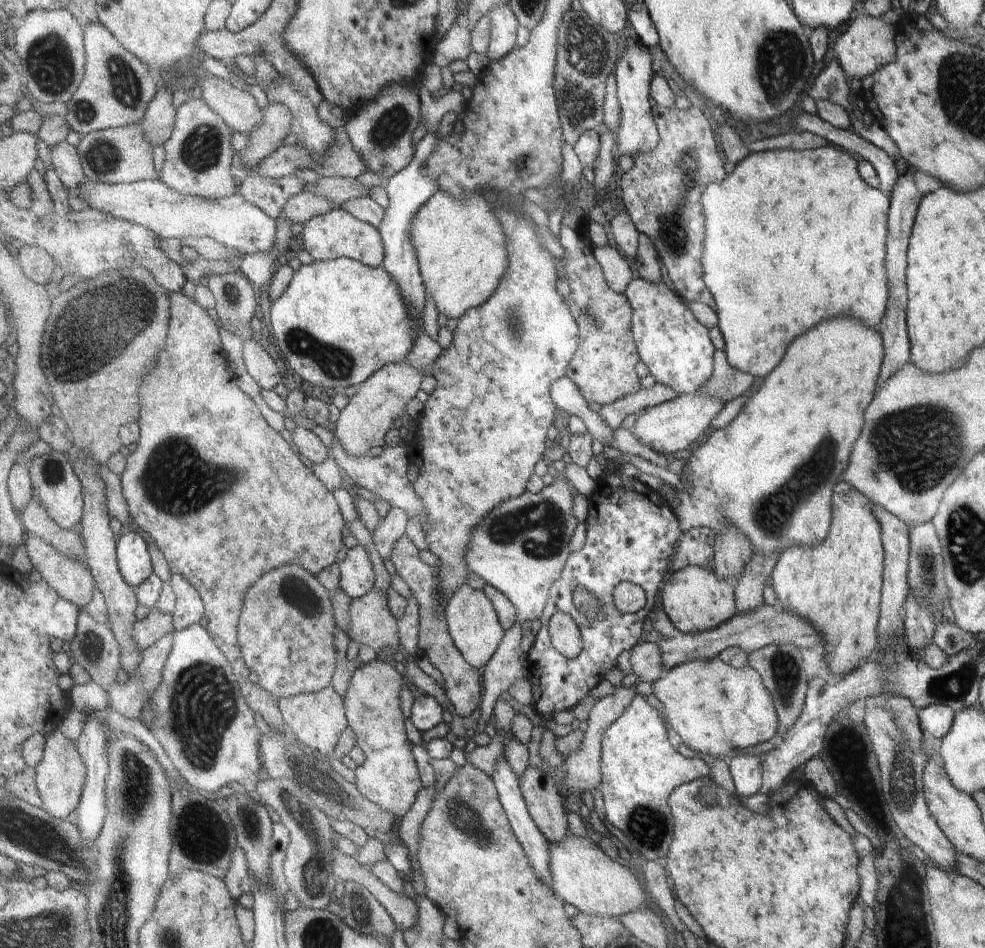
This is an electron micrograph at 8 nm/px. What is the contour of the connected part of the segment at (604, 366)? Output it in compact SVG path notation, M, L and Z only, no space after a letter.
M562 224L558 237L561 246L568 252L563 260L564 277L571 288L566 302L580 328L578 352L571 359L566 376L578 386L589 404L595 402L601 407L612 405L641 390L641 380L635 370L641 356L632 329L634 308L626 294L615 292L610 287L593 247L583 244L576 229Z

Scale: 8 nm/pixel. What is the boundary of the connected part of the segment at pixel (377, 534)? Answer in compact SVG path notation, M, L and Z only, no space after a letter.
M392 507L380 523L371 533L380 555L389 559L392 555L396 542L407 532L409 515L400 508Z

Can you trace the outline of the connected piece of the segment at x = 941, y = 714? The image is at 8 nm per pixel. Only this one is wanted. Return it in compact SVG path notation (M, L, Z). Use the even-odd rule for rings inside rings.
M929 705L917 709L916 715L924 735L935 743L949 732L954 712L945 705Z

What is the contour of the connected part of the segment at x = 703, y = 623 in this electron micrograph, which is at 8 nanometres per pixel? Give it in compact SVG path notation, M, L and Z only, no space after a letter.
M687 566L675 571L662 586L663 609L681 632L694 635L714 629L737 613L737 607L733 606L733 592L725 581L702 567Z

